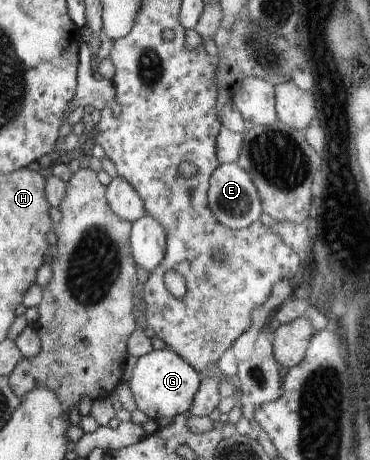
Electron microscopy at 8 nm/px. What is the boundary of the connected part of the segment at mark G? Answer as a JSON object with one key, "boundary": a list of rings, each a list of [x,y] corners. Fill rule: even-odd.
{"boundary":[[[166,347],[164,350],[153,349],[150,353],[138,358],[129,386],[136,407],[146,417],[153,420],[160,417],[170,419],[182,416],[182,413],[189,411],[201,379],[202,375]]]}

